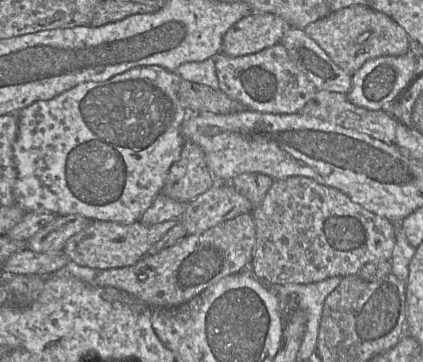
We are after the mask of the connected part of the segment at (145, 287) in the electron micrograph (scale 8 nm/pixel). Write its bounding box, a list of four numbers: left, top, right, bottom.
[86,213,255,309]

